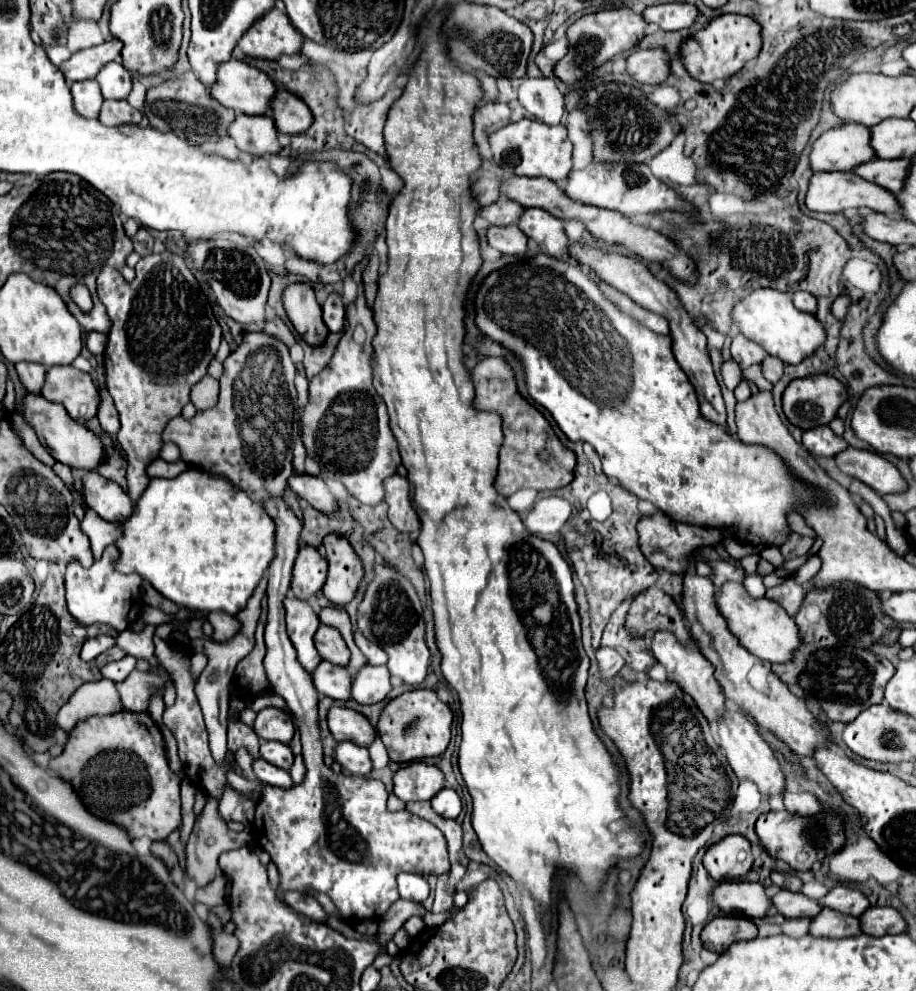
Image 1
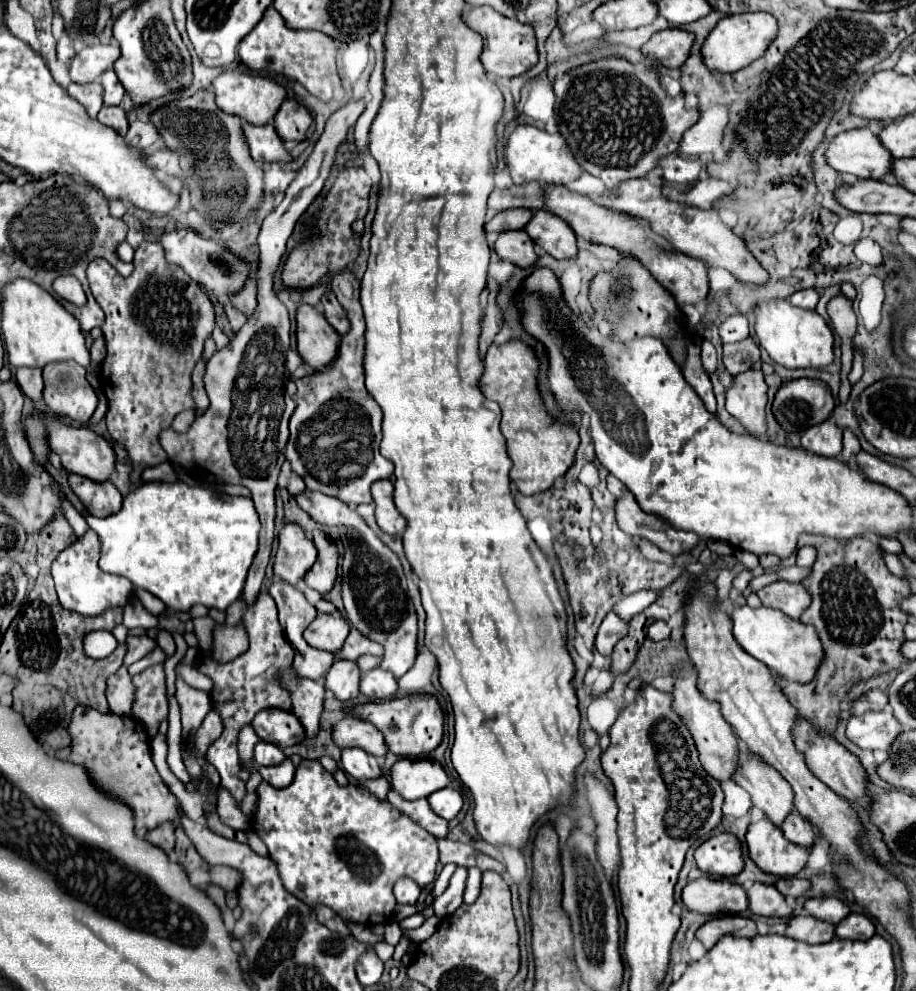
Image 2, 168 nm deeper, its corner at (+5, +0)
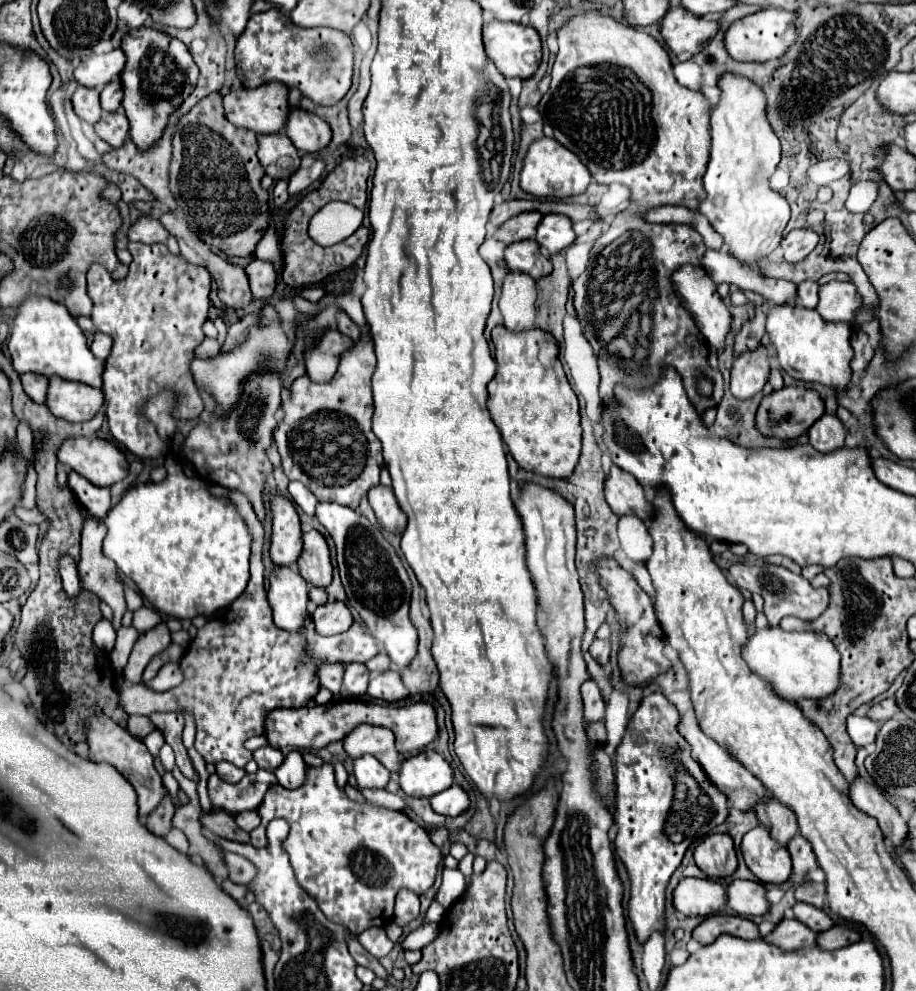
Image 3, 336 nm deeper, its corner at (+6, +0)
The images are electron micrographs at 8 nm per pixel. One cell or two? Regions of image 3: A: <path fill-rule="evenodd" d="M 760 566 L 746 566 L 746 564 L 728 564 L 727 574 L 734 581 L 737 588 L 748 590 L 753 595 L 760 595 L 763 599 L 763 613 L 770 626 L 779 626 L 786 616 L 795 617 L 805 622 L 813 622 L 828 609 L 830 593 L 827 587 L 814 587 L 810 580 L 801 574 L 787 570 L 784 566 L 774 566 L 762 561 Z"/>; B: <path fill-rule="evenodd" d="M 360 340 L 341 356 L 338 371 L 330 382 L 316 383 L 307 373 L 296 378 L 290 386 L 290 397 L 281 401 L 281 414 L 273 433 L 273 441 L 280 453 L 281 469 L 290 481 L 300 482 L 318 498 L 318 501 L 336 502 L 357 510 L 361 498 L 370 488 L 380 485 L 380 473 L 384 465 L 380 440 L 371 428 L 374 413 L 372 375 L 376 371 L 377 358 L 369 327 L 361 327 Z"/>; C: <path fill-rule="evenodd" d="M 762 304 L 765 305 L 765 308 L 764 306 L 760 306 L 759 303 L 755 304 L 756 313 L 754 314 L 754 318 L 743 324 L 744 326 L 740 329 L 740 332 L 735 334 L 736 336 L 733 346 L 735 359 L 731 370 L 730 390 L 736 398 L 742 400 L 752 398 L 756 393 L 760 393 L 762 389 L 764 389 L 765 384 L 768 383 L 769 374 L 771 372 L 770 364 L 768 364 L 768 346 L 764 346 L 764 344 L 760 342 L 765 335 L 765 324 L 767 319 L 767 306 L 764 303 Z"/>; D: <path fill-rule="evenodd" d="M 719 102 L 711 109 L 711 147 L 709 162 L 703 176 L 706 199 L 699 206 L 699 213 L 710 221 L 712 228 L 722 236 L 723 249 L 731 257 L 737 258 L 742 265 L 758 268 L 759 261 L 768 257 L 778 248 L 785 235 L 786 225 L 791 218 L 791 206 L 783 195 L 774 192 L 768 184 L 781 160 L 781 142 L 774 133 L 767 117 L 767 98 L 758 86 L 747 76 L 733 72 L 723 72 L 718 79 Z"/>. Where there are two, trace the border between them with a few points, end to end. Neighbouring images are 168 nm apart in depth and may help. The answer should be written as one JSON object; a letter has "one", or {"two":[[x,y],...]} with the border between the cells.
{"A":"one","B":"one","C":{"two":[[761,343],[748,349],[735,357]]},"D":"one"}

